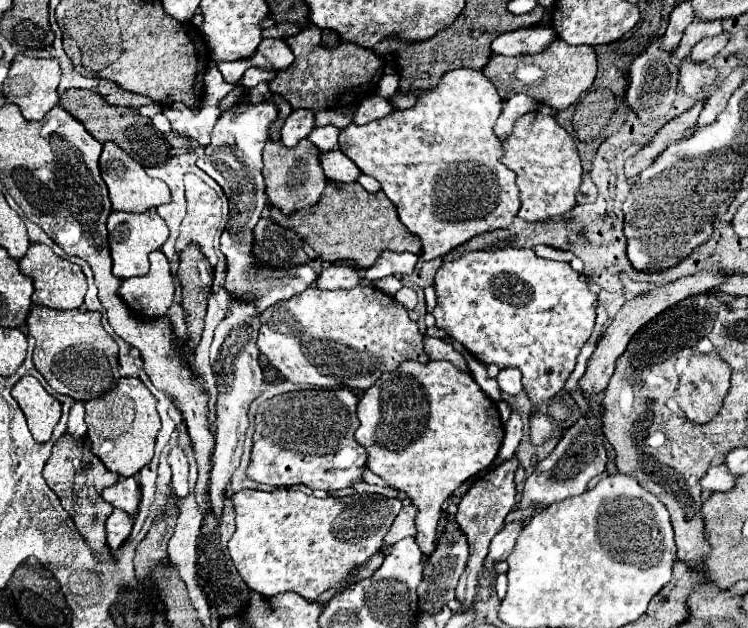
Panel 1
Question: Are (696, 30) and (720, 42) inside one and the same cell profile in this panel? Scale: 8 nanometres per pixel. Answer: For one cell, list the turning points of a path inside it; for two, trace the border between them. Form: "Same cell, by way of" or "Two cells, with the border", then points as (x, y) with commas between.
Two cells, with the border (689, 57), (692, 48), (698, 42), (700, 42), (700, 40), (704, 40), (704, 38), (711, 38), (723, 33)

